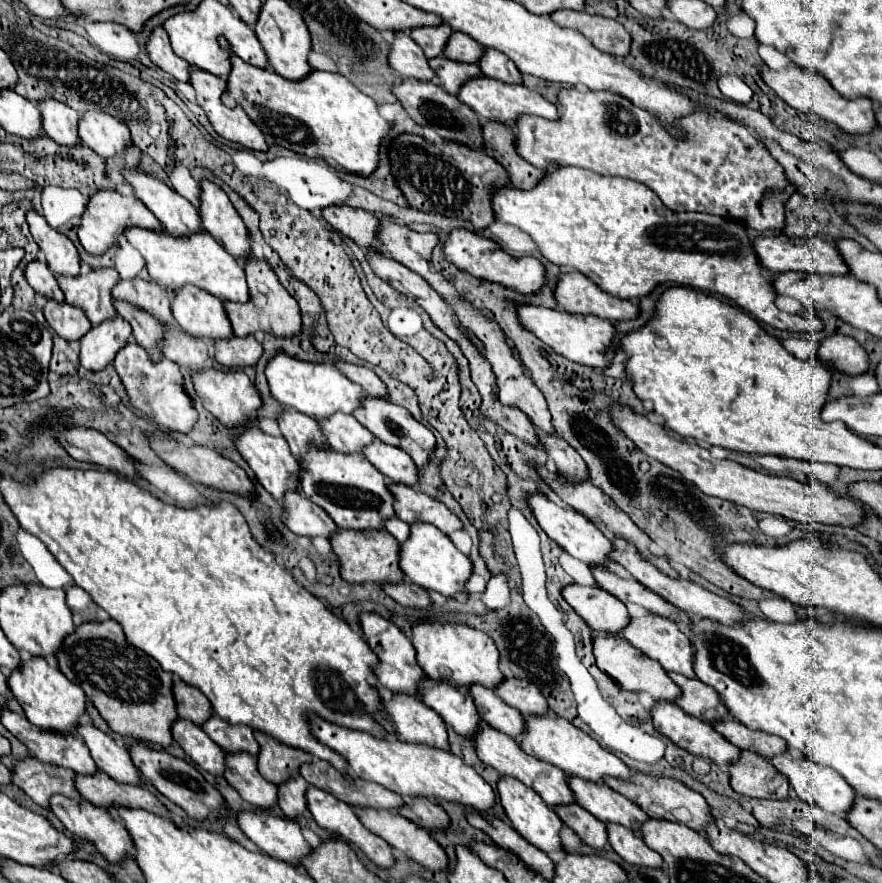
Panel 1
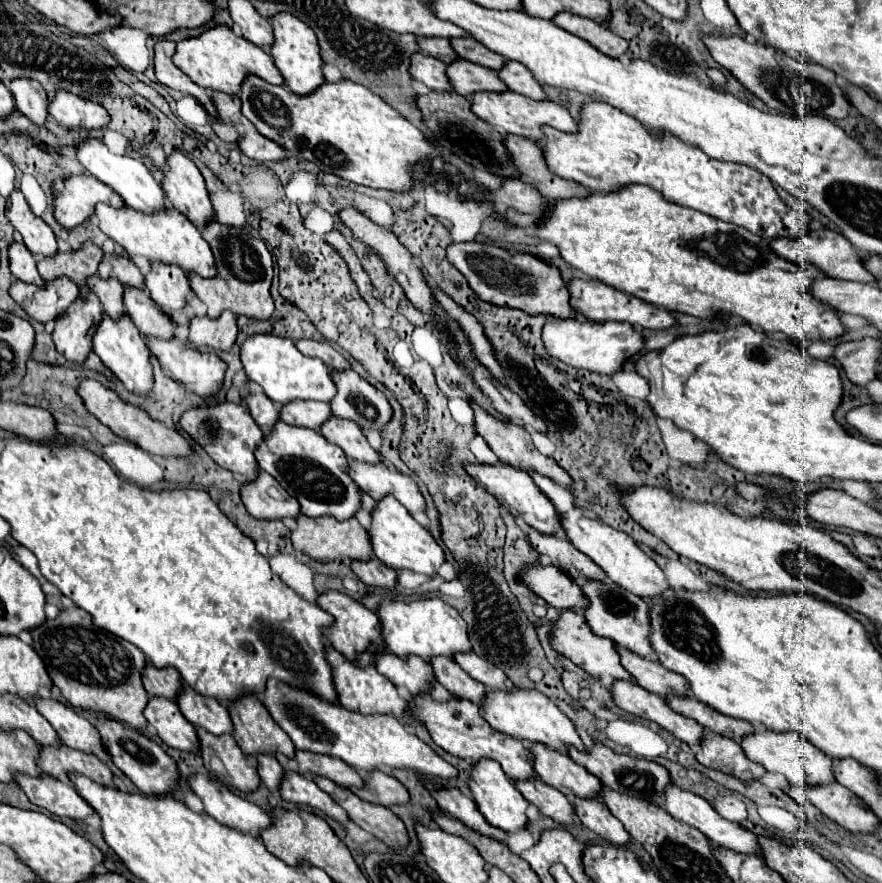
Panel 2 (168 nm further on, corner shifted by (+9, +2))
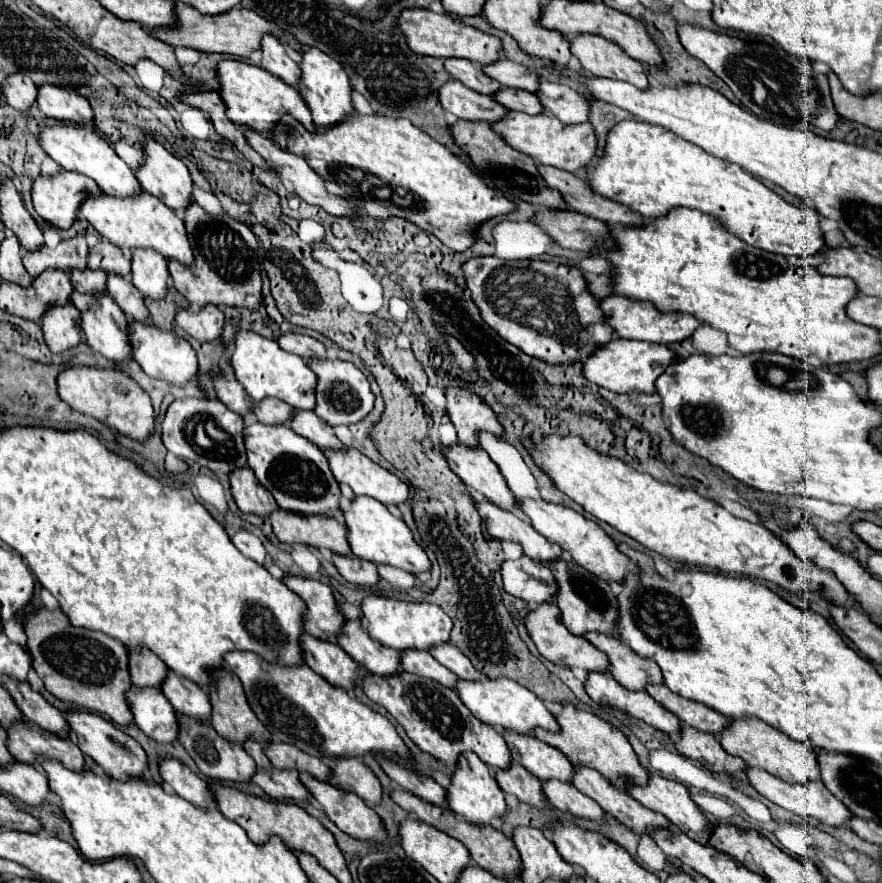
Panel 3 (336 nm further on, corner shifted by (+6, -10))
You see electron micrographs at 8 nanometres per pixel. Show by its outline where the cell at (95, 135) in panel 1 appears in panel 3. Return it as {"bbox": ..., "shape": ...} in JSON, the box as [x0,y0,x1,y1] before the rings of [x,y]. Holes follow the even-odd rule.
{"bbox":[36,84,92,124],"shape":[[[42,84],[38,88],[36,104],[48,118],[60,122],[76,122],[76,124],[92,122],[92,106],[88,104],[88,100],[78,92],[68,92],[54,84]]]}

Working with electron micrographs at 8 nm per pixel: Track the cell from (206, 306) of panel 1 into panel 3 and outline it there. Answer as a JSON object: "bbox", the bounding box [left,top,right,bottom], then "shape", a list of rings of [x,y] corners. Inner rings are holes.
{"bbox":[132,248,168,300],"shape":[[[150,248],[132,250],[132,284],[148,298],[160,300],[168,290],[168,260]]]}

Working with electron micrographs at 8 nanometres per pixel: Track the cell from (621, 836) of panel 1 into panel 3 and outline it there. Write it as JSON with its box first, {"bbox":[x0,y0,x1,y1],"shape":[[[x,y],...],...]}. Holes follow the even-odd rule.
{"bbox":[542,780,604,824],"shape":[[[548,780],[542,784],[542,792],[546,800],[556,806],[562,812],[570,812],[580,818],[588,818],[594,822],[604,824],[604,812],[602,808],[582,794],[578,788],[574,788],[570,782],[560,782],[560,780]]]}

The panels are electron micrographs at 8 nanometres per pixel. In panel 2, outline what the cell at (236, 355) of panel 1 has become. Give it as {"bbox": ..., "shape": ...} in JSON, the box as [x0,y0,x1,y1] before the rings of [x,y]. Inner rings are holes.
{"bbox":[189,312,237,352],"shape":[[[223,312],[217,320],[211,318],[193,318],[189,326],[189,342],[195,348],[207,346],[211,350],[229,352],[237,340],[237,320],[233,312]]]}

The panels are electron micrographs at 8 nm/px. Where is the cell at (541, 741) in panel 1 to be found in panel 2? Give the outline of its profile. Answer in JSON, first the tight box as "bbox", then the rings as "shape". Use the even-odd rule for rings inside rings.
{"bbox":[481,688,587,754],"shape":[[[513,688],[511,692],[491,692],[489,690],[481,710],[485,714],[485,720],[497,732],[501,732],[509,738],[517,738],[525,746],[533,746],[539,742],[561,754],[569,754],[571,746],[583,754],[587,752],[587,746],[583,744],[581,736],[577,734],[573,722],[547,696],[543,696],[537,690],[519,690],[519,688]]]}

